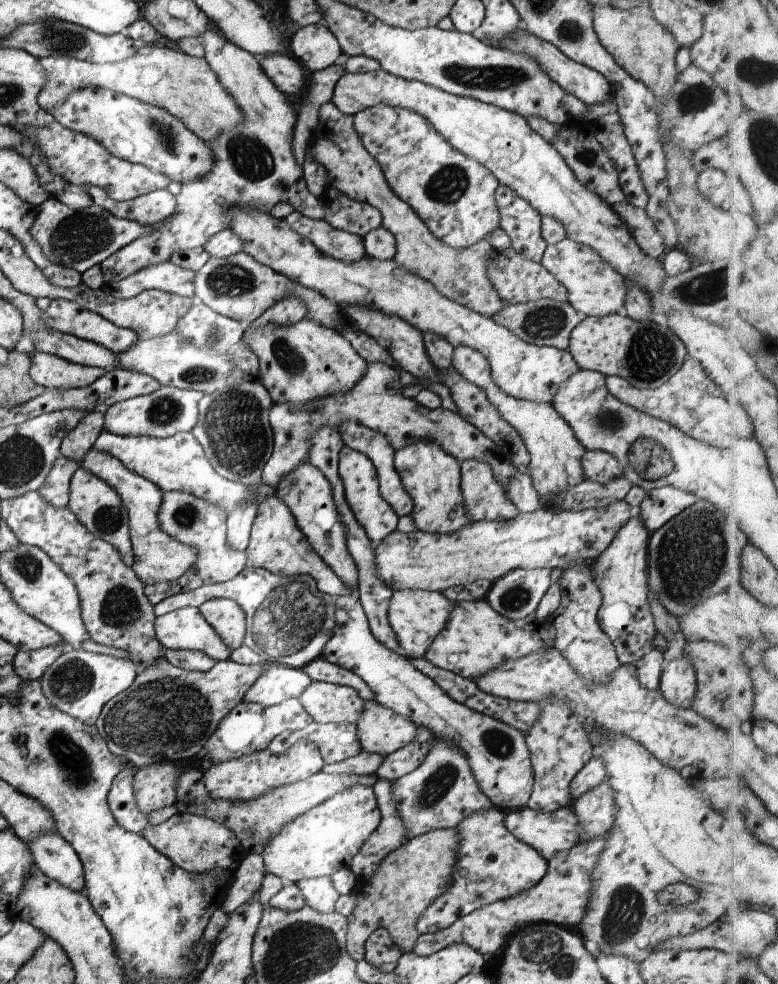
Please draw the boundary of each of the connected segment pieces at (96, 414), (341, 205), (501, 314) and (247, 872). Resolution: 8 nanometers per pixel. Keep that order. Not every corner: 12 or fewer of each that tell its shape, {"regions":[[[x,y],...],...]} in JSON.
{"regions":[[[94,408],[63,438],[61,454],[81,464],[105,428]],[[330,185],[320,198],[323,219],[365,237],[382,227],[381,212]],[[568,301],[506,305],[490,318],[531,345],[568,350],[583,315]],[[247,854],[234,871],[221,909],[231,913],[261,887],[259,854]]]}

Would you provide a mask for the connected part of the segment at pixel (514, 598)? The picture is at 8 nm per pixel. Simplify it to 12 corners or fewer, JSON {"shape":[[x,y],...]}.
{"shape":[[512,569],[485,600],[505,619],[534,614],[551,569]]}

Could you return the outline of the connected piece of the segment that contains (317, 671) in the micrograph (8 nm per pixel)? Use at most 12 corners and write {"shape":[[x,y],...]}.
{"shape":[[323,657],[302,669],[313,681],[352,687],[364,702],[374,693],[358,675]]}

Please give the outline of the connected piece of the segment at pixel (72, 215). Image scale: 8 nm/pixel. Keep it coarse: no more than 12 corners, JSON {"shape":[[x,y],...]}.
{"shape":[[50,197],[30,234],[47,259],[83,273],[161,224]]}

